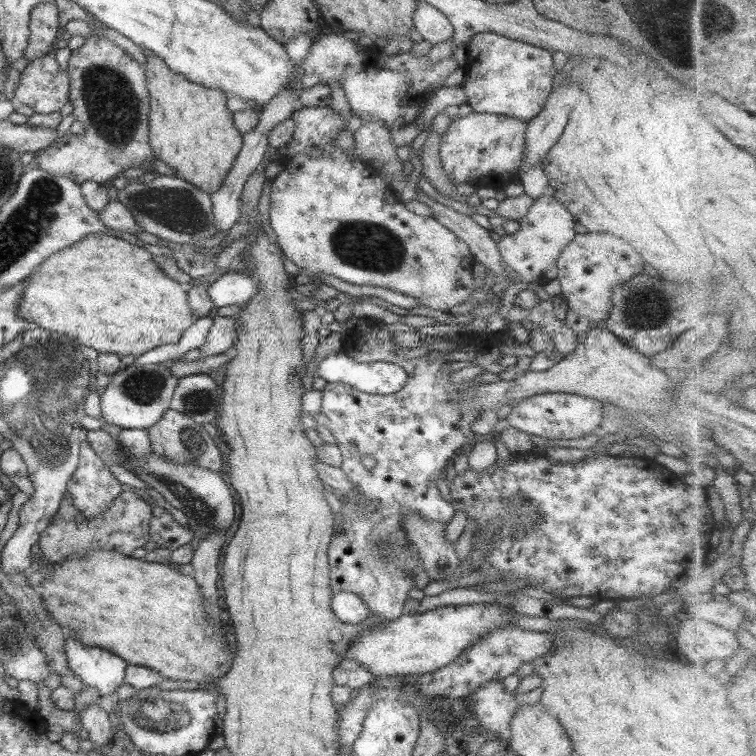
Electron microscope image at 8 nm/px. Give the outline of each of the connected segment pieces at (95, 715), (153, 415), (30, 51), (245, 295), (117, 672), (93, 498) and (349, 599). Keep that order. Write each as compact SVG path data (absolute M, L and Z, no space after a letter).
M93 704L82 710L80 714L81 729L86 730L90 735L90 741L96 745L96 751L108 748L112 743L113 731L111 721L106 711L101 709L98 704Z
M167 364L127 366L112 375L110 384L101 396L101 412L108 424L116 424L128 434L137 429L148 429L158 424L178 387L180 379L172 376Z
M52 2L36 4L30 15L30 37L24 58L32 62L52 52L52 45L58 37L59 25L58 6Z
M233 270L221 275L210 285L210 298L216 308L232 305L242 306L260 289L260 280L254 280Z
M66 631L65 638L69 670L86 688L98 690L102 698L116 693L117 688L125 683L125 671L129 666L123 658L104 648L82 644L78 634Z
M82 428L81 432L79 464L68 480L67 492L80 514L92 519L104 513L123 490L122 483L92 451L90 443L86 441L87 430Z
M350 591L334 594L331 600L331 609L336 617L346 624L366 624L370 617L370 609L364 603L364 599L360 599L360 596Z

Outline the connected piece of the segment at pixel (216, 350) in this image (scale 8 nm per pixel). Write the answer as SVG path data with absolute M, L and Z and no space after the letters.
M217 316L213 320L206 343L200 347L202 357L218 355L231 351L238 337L237 318L222 318Z

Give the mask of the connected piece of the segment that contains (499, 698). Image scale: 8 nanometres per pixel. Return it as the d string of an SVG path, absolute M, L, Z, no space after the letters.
M502 680L479 687L468 696L468 704L475 712L479 724L488 728L488 732L505 740L512 737L510 722L520 705L514 693L505 692Z

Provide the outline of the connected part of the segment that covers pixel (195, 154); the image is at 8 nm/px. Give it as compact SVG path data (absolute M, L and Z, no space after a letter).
M156 54L145 57L145 64L147 89L150 95L148 140L152 151L154 151L154 158L156 160L160 159L174 168L176 177L194 184L207 194L216 193L225 182L225 178L229 174L232 165L234 165L234 161L240 154L243 145L243 134L234 124L233 112L226 107L228 94L218 88L208 88L193 83L191 80L186 79L184 75L180 75L168 68L164 60Z

